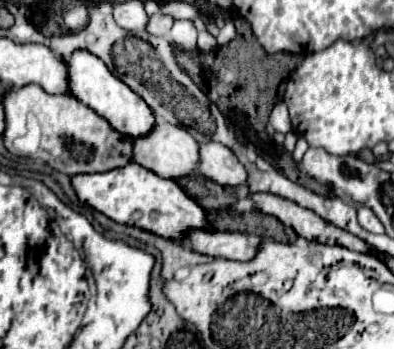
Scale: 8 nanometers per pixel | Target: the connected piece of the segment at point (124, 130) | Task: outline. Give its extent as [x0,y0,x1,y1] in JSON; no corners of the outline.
[67,51,155,139]

